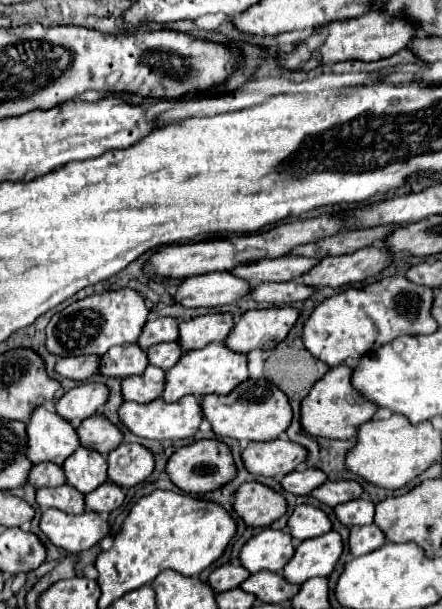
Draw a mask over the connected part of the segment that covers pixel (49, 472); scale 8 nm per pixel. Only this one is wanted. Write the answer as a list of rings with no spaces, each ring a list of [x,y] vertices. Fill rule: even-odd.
[[[39,463],[31,467],[31,473],[27,475],[27,483],[33,485],[35,489],[39,487],[59,487],[63,485],[65,475],[59,465],[53,463]]]

